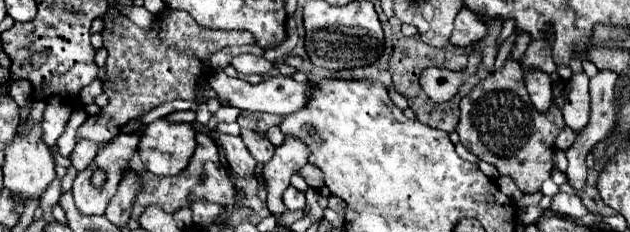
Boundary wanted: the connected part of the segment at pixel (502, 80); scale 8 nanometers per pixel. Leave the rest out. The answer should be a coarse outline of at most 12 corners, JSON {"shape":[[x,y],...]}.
{"shape":[[506,60],[462,98],[456,132],[524,194],[550,178],[562,112]]}

